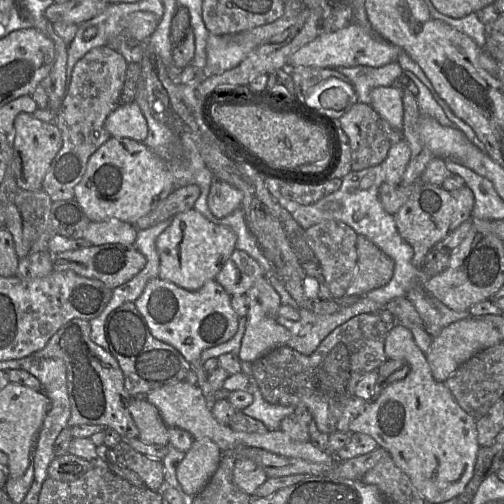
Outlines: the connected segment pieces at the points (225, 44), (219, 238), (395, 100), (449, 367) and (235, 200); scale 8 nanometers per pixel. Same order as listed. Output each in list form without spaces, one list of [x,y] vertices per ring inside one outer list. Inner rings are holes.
[[[210,34],[206,45],[206,66],[204,68],[204,76],[209,77],[212,75],[222,74],[227,70],[238,66],[248,55],[254,50],[255,43],[235,43],[233,37],[236,34],[213,35]]]
[[[194,208],[178,213],[156,240],[160,257],[159,278],[186,290],[197,291],[207,281],[216,278],[236,249],[236,242],[237,234],[230,227],[211,222]]]
[[[379,86],[370,93],[370,106],[393,128],[403,128],[403,100],[394,86]]]
[[[471,316],[444,327],[440,334],[432,339],[431,346],[425,356],[433,378],[444,383],[459,366],[472,356],[501,341],[501,334],[494,325],[486,320]]]
[[[215,178],[208,195],[208,207],[217,218],[225,218],[242,207],[243,193],[226,181]]]

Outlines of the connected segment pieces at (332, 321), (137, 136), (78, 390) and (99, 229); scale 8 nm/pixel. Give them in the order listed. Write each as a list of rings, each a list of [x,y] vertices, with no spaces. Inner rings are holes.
[[[266,274],[267,279],[273,288],[278,292],[281,297],[282,305],[289,305],[296,309],[300,314],[299,321],[291,321],[284,317],[277,317],[277,322],[287,328],[291,333],[291,338],[288,340],[287,345],[300,352],[304,355],[311,355],[320,345],[320,343],[338,326],[344,324],[352,317],[362,314],[362,313],[378,313],[385,306],[378,304],[377,302],[367,298],[366,296],[361,296],[357,301],[350,305],[343,305],[340,309],[330,315],[319,315],[315,314],[303,307],[301,307],[296,300],[290,295],[283,283],[278,279],[276,275]]]
[[[133,101],[120,104],[105,121],[105,128],[111,137],[130,138],[143,142],[148,135],[147,120],[139,105]]]
[[[73,319],[53,335],[47,345],[33,356],[41,359],[58,358],[66,366],[67,390],[71,406],[68,427],[84,424],[112,428],[120,434],[122,441],[139,437],[139,430],[129,411],[131,397],[124,387],[124,374],[117,359],[90,338],[91,325],[88,320]]]
[[[112,218],[102,222],[91,221],[83,238],[95,246],[115,243],[134,246],[138,231],[134,225]]]

